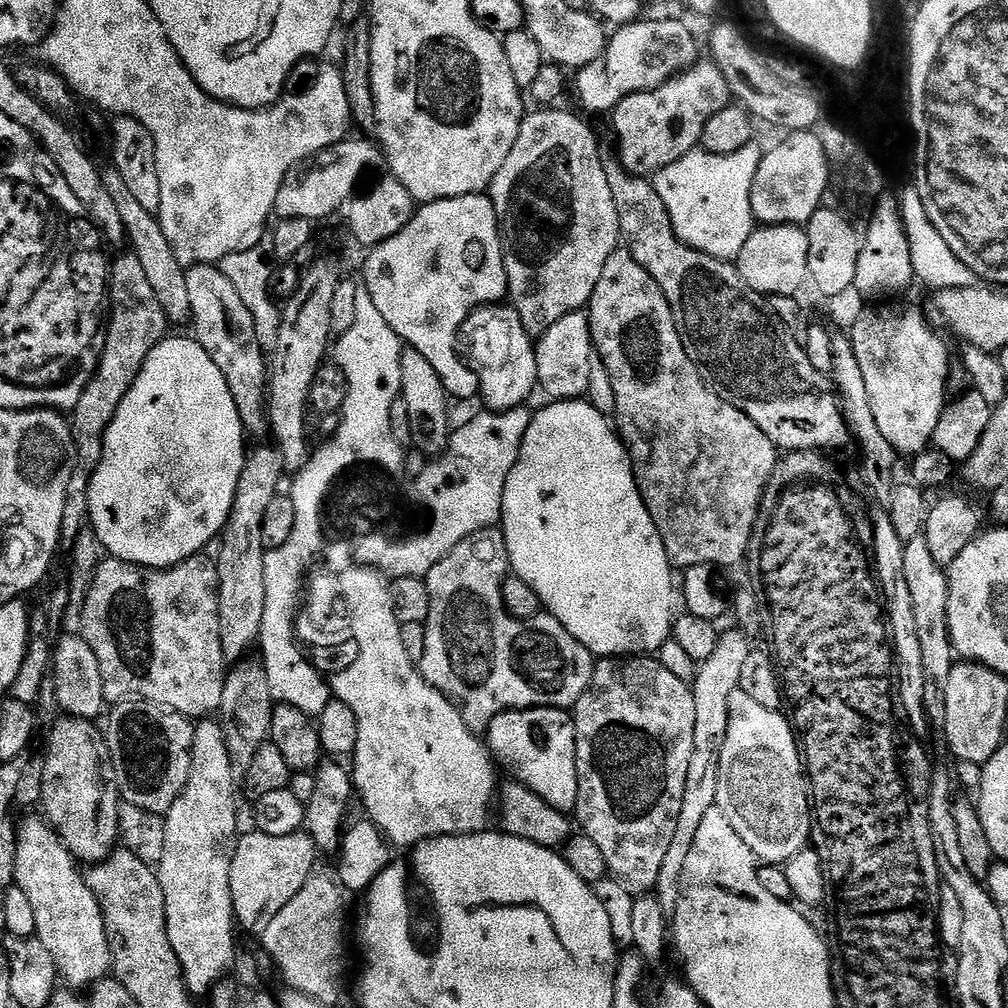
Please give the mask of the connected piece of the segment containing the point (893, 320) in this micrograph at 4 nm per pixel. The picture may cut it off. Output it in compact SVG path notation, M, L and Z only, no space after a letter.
M900 302L865 307L864 313L851 328L850 339L854 354L858 354L858 366L862 366L862 378L870 394L870 406L874 410L878 430L882 430L886 442L890 442L897 454L915 458L921 452L929 451L935 427L946 407L944 383L948 380L948 348L936 337L937 329L923 311L920 313L916 308L903 308L896 303Z

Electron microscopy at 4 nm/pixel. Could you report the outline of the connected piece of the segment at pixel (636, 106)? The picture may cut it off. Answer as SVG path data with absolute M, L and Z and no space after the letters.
M697 62L685 72L681 72L672 80L667 80L654 90L635 92L622 98L622 102L618 102L618 106L610 113L612 128L616 131L617 142L620 143L618 159L621 166L630 175L641 178L648 178L661 172L663 168L670 166L670 162L678 162L678 158L693 151L699 145L700 135L706 122L710 122L710 118L714 118L714 114L718 114L718 110L729 107L729 104L730 93L726 78L722 74L722 70L718 70L718 66L711 62L705 62L705 64Z

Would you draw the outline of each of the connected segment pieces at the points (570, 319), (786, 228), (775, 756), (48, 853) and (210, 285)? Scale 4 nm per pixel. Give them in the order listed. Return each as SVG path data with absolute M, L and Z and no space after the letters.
M581 310L558 318L546 334L535 341L536 365L538 374L536 383L539 391L545 392L548 398L558 400L578 400L588 395L590 370L594 363L592 332L588 328L588 313Z
M769 224L752 231L734 263L746 286L761 297L795 297L799 288L808 280L809 254L808 233L801 225Z
M741 688L734 690L728 713L730 726L720 748L716 807L722 810L722 814L726 814L730 826L734 826L738 838L742 838L746 846L750 846L757 861L783 866L790 858L794 858L794 854L809 847L812 835L814 809L810 803L810 785L806 779L806 768L802 763L797 733L783 711L760 706Z
M39 815L32 816L29 820L20 820L16 830L16 878L15 887L26 894L30 907L34 910L34 922L36 923L36 939L50 950L50 958L54 958L57 977L64 980L65 985L76 990L84 990L105 979L109 975L112 963L112 951L108 948L108 935L104 929L104 915L100 909L100 902L90 890L90 886L84 880L84 872L78 867L75 856L69 852L55 828L47 819Z
M194 264L186 271L186 287L190 293L192 307L191 327L196 327L194 339L210 354L210 362L222 370L222 378L226 378L226 386L230 386L230 394L234 397L234 406L238 406L238 418L244 423L245 429L265 427L266 401L268 399L268 378L270 364L266 359L265 349L258 342L258 334L254 330L254 318L250 318L250 310L246 310L242 297L230 278L220 272L215 264Z

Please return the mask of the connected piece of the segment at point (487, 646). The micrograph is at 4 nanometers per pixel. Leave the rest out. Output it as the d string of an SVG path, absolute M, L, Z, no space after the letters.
M493 526L478 530L472 536L466 537L462 542L458 542L458 546L454 546L454 550L447 552L442 558L442 562L434 565L426 575L428 589L430 590L430 614L428 615L428 619L423 623L426 630L426 650L418 662L418 667L424 676L424 680L430 682L433 690L459 707L466 726L470 731L477 734L487 733L490 722L494 722L494 718L498 718L498 714L502 714L503 712L511 712L522 708L571 709L582 698L582 694L588 688L588 683L592 680L592 669L594 667L592 653L585 650L581 644L576 642L576 639L562 626L562 622L558 622L547 614L541 614L529 620L519 620L506 611L502 602L502 586L509 574L510 565L508 563L506 542L504 541L504 529L500 526Z

